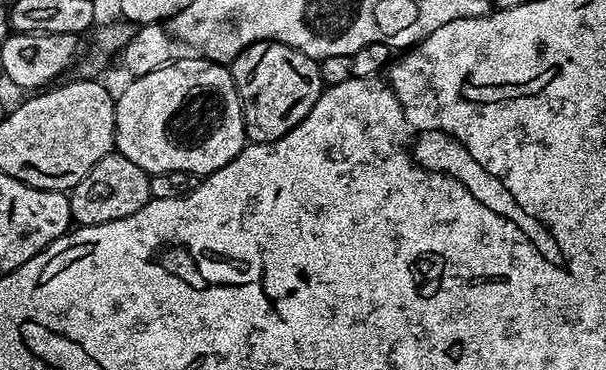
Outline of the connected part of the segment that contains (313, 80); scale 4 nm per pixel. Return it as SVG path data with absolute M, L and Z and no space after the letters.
M270 41L251 45L237 55L231 70L241 102L245 138L249 143L274 143L295 129L295 125L299 125L299 121L311 113L323 90L318 60L282 43Z

